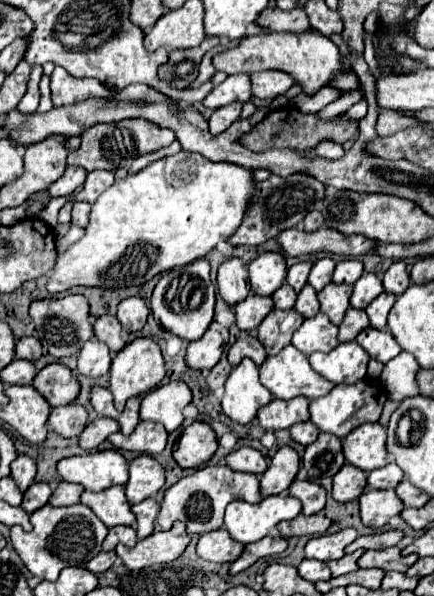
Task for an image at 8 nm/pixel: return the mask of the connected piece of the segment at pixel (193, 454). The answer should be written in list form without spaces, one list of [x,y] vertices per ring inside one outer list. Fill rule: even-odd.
[[[194,421],[184,427],[180,439],[174,445],[174,459],[180,467],[200,467],[216,451],[216,433],[208,423]]]

